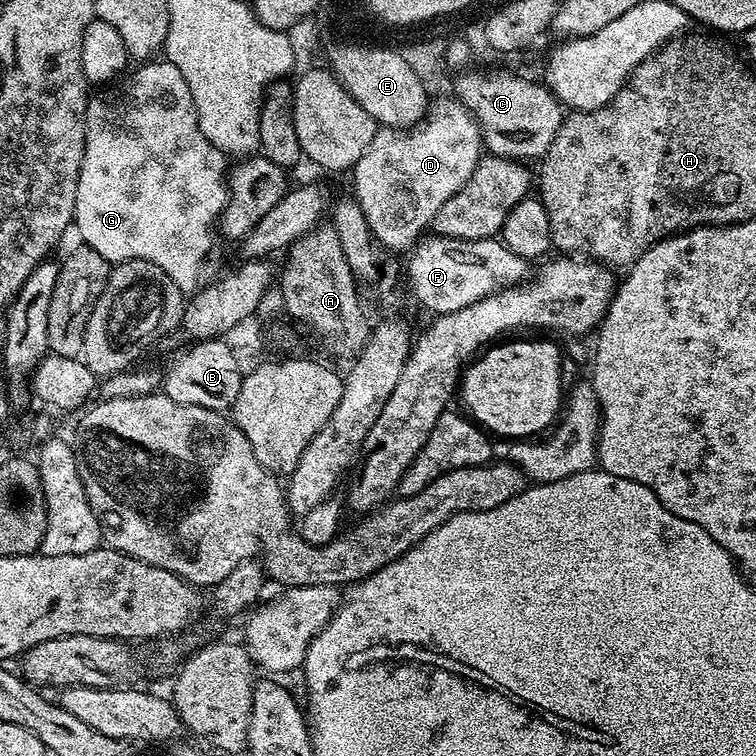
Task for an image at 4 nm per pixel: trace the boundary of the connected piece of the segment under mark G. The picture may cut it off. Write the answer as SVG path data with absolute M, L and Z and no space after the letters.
M156 58L151 62L141 63L133 72L132 70L133 68L127 74L121 75L115 82L101 87L97 91L100 92L97 96L96 93L89 95L86 110L86 146L82 158L82 170L78 174L74 228L75 231L80 231L80 236L84 239L81 241L87 247L98 250L98 254L102 254L102 258L106 258L109 264L115 266L128 260L145 260L162 269L180 287L181 292L192 294L201 287L200 279L204 276L204 263L212 252L212 231L214 233L217 231L218 221L229 199L226 177L230 171L230 160L222 150L215 148L206 138L206 134L202 134L190 86L186 86L186 78L182 78L182 70L178 70L178 66L174 66L166 58Z

